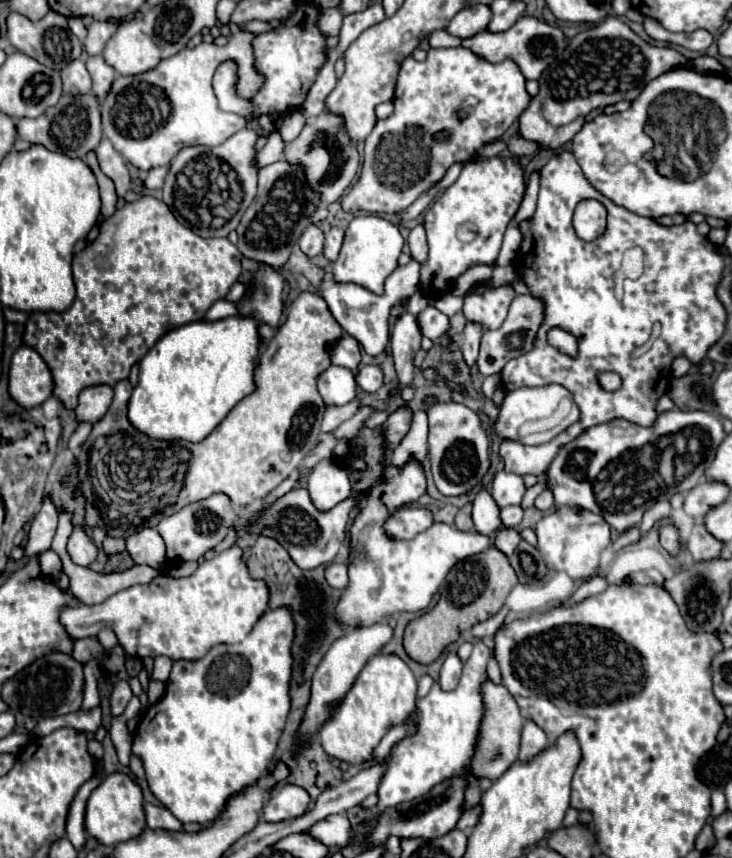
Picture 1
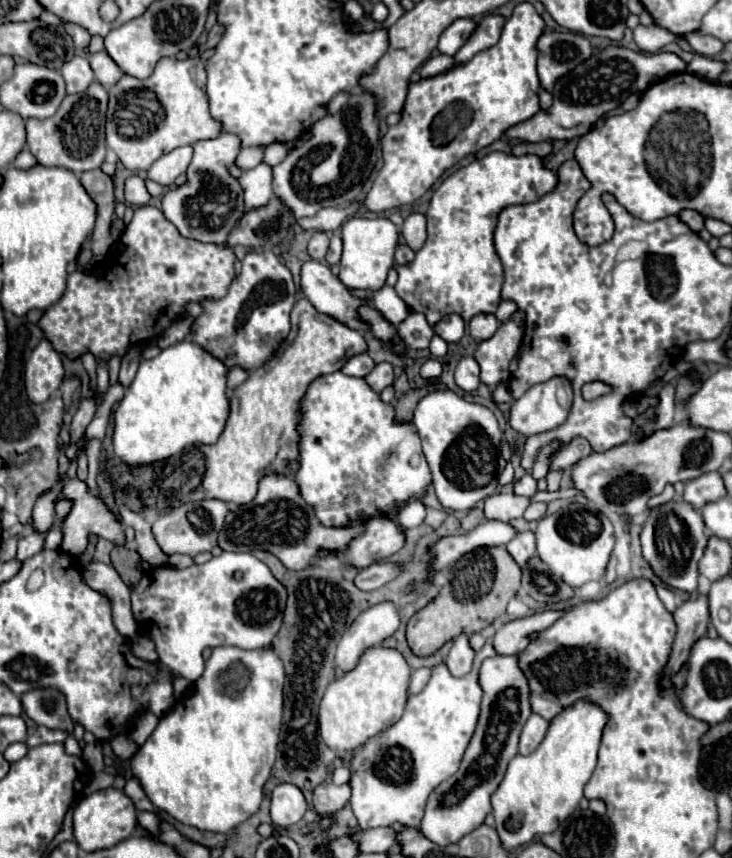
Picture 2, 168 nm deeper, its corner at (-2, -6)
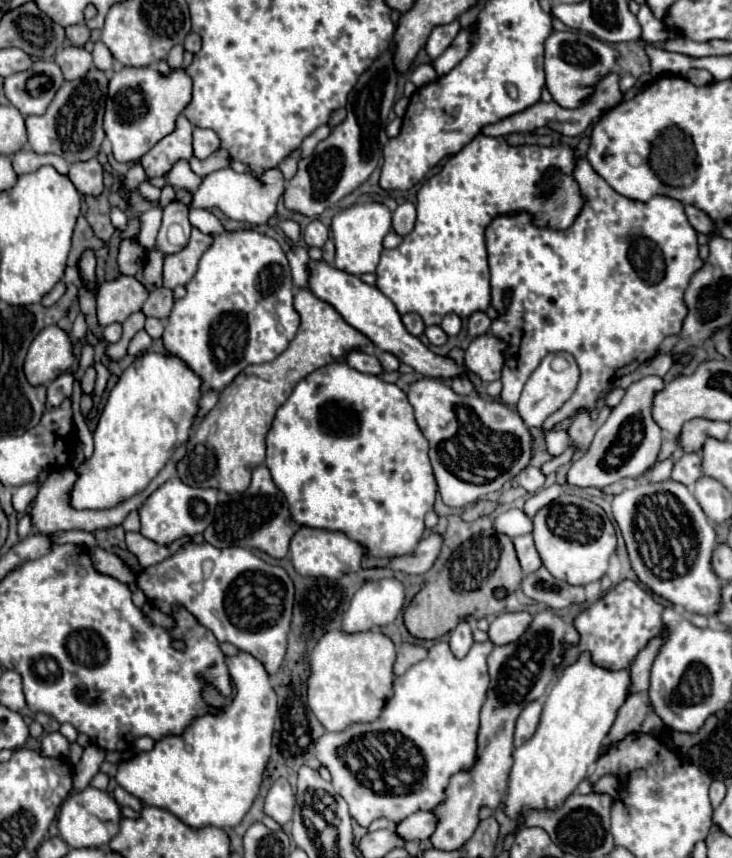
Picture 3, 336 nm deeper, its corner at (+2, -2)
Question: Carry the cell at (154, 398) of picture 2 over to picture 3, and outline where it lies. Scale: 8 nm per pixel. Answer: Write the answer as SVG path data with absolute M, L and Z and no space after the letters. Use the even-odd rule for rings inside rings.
M156 352L138 356L106 400L94 430L94 454L74 468L78 478L70 490L70 506L74 510L114 508L146 490L174 448L188 440L198 400L198 376L180 360Z

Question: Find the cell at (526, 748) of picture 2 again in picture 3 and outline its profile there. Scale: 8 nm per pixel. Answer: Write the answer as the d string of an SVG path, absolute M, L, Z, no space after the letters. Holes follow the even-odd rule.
M538 700L526 704L526 708L520 712L516 720L516 732L514 732L514 746L522 746L526 740L530 740L538 728L542 714L542 704Z

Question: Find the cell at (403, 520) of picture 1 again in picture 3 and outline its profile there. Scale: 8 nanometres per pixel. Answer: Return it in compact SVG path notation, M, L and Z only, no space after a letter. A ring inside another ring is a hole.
M300 526L298 532L290 540L290 560L298 574L312 576L312 578L340 578L348 572L360 570L360 562L366 554L366 550L360 544L354 544L348 536L342 536L342 532L328 532L318 528Z

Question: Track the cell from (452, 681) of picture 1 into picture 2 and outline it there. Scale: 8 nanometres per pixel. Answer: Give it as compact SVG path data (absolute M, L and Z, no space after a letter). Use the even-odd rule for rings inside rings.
M462 634L458 638L454 638L454 646L450 648L450 654L446 658L446 666L450 670L452 676L466 676L472 668L472 658L474 658L474 650L468 644L468 636Z

